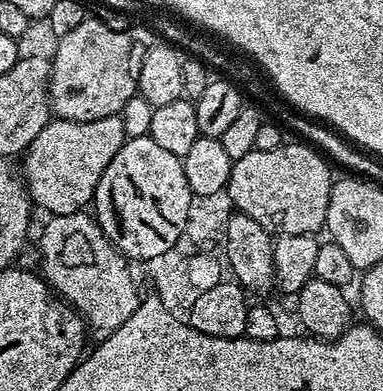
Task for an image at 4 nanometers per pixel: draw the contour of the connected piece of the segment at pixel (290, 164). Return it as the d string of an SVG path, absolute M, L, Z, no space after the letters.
M284 142L277 150L255 150L245 158L234 161L226 191L234 204L234 211L244 212L253 222L261 222L265 230L276 237L289 234L315 234L327 223L327 207L333 183L332 165L310 143Z

